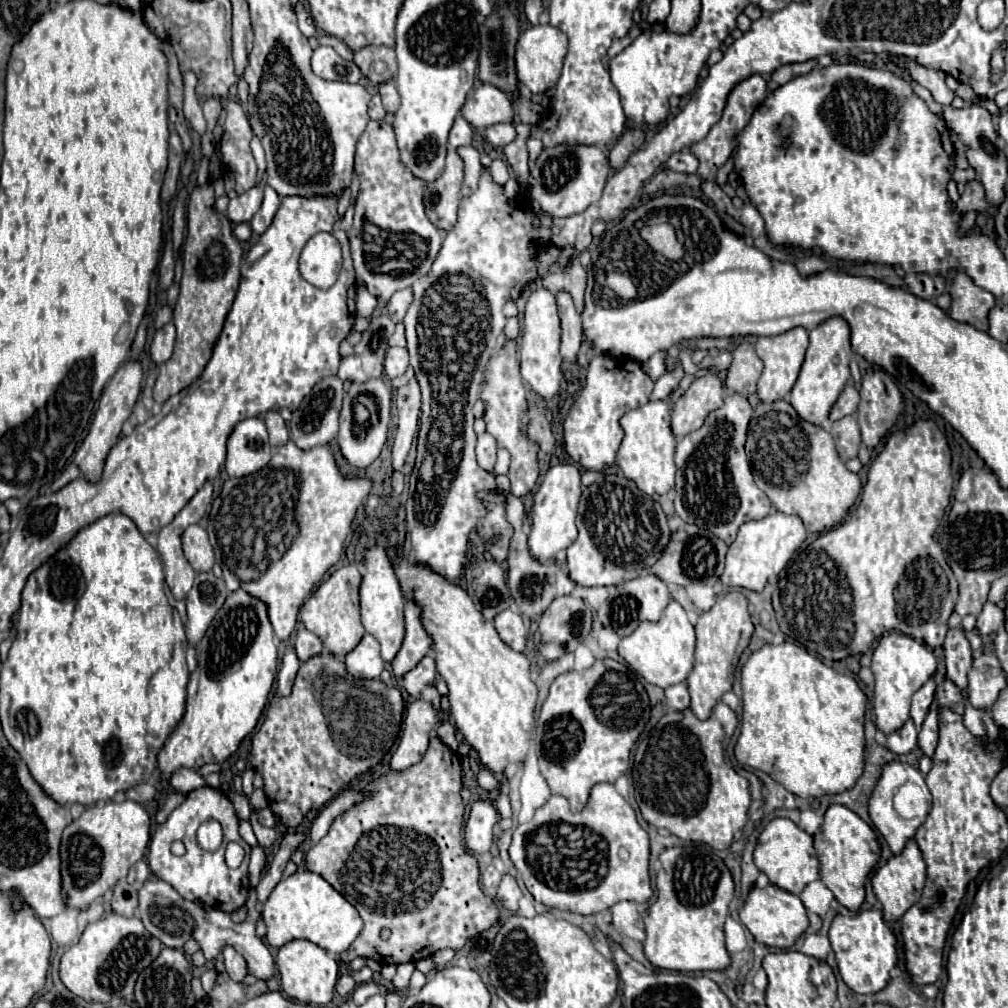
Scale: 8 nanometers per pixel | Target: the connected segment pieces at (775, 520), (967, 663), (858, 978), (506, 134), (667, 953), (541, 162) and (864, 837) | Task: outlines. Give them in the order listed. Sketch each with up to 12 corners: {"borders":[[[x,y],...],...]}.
{"borders":[[[797,516],[745,522],[721,582],[761,592],[807,538]],[[961,628],[947,632],[947,678],[967,700],[969,640]],[[881,910],[837,914],[829,942],[845,984],[875,994],[897,964]],[[501,122],[485,128],[485,140],[503,148],[513,142],[515,126]],[[701,846],[669,848],[643,916],[645,956],[675,972],[731,964],[735,884]],[[603,148],[539,154],[527,184],[543,212],[567,218],[601,198]],[[841,804],[815,836],[821,880],[852,912],[881,856],[871,826]]]}

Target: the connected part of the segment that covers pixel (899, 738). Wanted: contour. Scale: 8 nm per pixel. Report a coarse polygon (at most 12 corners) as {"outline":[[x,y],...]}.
{"outline":[[911,718],[889,734],[885,748],[909,754],[917,746],[917,728]]}

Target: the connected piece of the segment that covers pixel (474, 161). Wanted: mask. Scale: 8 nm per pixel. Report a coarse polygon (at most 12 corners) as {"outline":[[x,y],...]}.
{"outline":[[473,146],[457,148],[465,162],[461,194],[477,190],[481,176],[479,152]]}

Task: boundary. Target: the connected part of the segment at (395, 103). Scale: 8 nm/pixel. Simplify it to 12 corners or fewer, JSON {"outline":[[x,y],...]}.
{"outline":[[393,82],[381,84],[379,94],[387,112],[397,112],[399,92]]}

